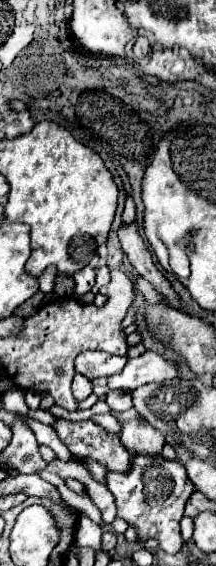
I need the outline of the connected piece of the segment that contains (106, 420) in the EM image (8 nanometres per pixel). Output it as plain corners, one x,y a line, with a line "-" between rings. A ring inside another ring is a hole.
93,415
91,421
95,421
95,425
103,425
103,429
107,429
107,433
119,433
121,425
113,415

